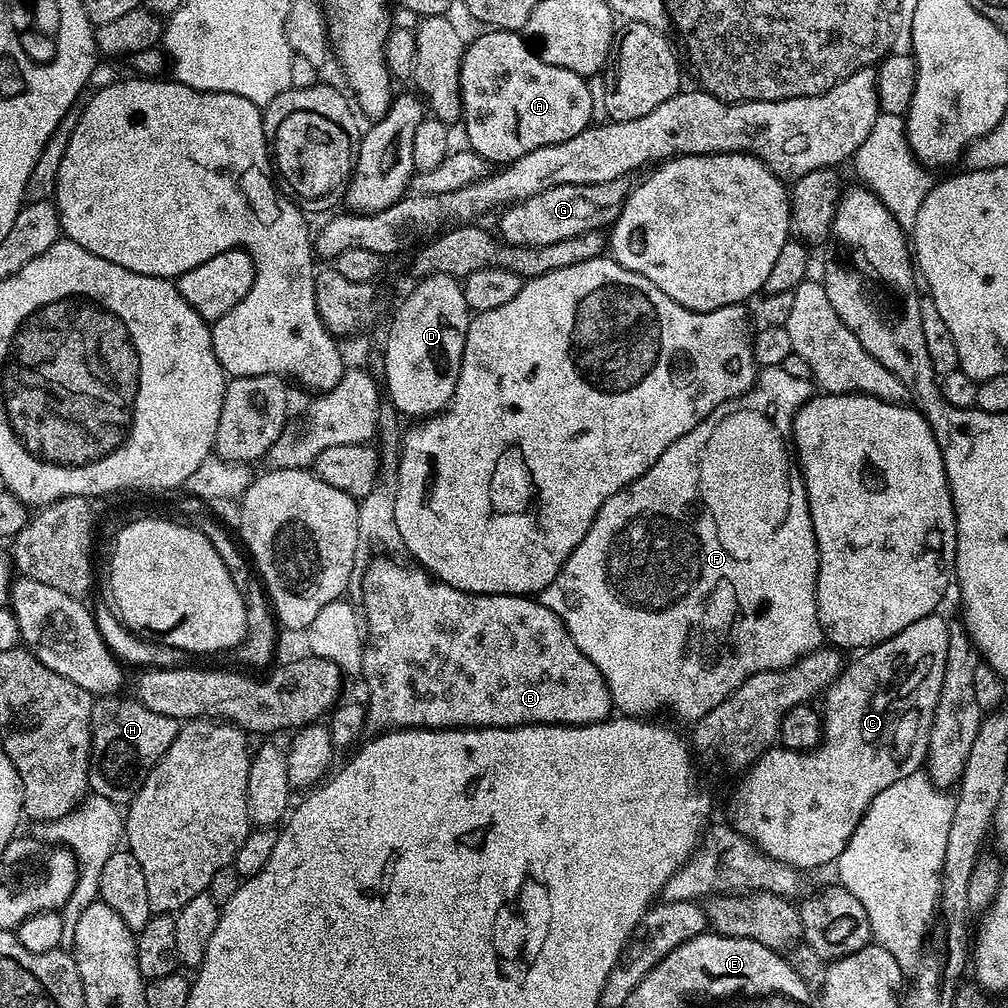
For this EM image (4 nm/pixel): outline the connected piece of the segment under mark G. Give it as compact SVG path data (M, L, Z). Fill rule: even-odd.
M623 178L597 184L550 186L550 190L542 190L542 194L534 194L530 198L509 204L499 213L499 239L519 248L545 248L551 244L572 240L575 236L607 229L615 224L624 199L628 197L630 184L627 183L629 181Z

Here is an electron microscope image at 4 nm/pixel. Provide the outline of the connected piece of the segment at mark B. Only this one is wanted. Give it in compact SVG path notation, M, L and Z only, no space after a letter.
M377 555L377 560L369 562L369 568L364 572L364 610L362 608L362 624L366 629L366 639L364 641L364 672L363 683L368 683L367 707L367 731L372 734L379 734L385 730L395 730L398 728L517 728L523 724L597 724L599 720L609 719L614 705L612 695L608 693L608 683L604 680L604 675L576 648L576 644L570 638L568 628L554 615L546 605L541 604L539 599L529 598L527 596L482 596L478 592L463 592L454 586L444 584L437 580L435 576L424 571L419 566L407 568L404 564L399 564L396 560L387 560L387 555Z

